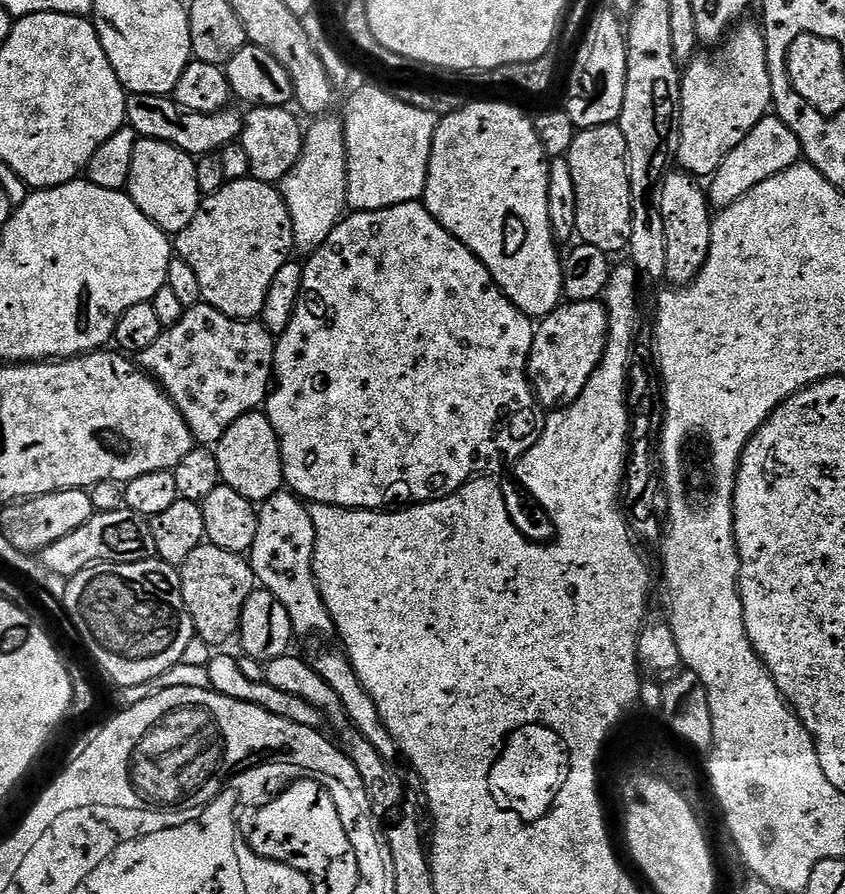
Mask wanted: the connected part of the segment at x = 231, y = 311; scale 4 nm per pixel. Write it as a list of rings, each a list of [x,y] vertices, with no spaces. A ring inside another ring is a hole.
[[[229,180],[222,186],[222,190],[218,190],[212,196],[206,196],[201,199],[200,208],[194,214],[194,218],[190,222],[190,226],[186,226],[186,230],[182,230],[175,237],[174,252],[179,259],[185,260],[190,266],[190,270],[194,270],[194,274],[198,274],[198,286],[202,286],[201,301],[209,304],[214,310],[218,310],[222,314],[226,314],[235,320],[256,320],[259,317],[262,306],[266,306],[266,293],[270,291],[270,282],[274,282],[274,277],[278,275],[278,270],[282,270],[284,264],[289,263],[290,257],[294,252],[294,241],[292,239],[292,219],[288,213],[288,207],[280,194],[279,187],[267,184],[261,180]]]

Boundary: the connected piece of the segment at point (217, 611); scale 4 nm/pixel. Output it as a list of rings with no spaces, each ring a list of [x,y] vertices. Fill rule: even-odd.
[[[205,542],[198,546],[198,550],[194,550],[194,554],[190,554],[190,558],[186,558],[186,562],[180,565],[179,569],[182,598],[186,602],[186,610],[192,619],[193,633],[213,646],[226,643],[231,636],[233,639],[240,630],[242,610],[246,606],[250,594],[257,591],[258,588],[258,581],[252,573],[251,563],[239,552],[222,550],[218,546]]]

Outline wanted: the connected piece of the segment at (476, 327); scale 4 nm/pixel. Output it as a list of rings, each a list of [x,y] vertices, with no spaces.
[[[423,203],[399,204],[398,206],[390,206],[382,210],[374,210],[373,212],[352,212],[345,215],[340,223],[330,234],[330,238],[326,238],[318,251],[311,253],[307,257],[304,264],[304,277],[302,278],[302,290],[300,297],[296,303],[296,309],[292,315],[292,321],[286,331],[276,340],[276,363],[274,365],[274,387],[271,389],[270,395],[266,401],[266,415],[268,421],[274,426],[276,437],[280,443],[280,457],[282,458],[282,466],[284,467],[284,482],[291,491],[305,501],[312,504],[332,504],[336,508],[371,508],[373,510],[388,510],[393,506],[411,506],[414,504],[423,504],[430,500],[440,500],[443,496],[454,494],[462,485],[467,484],[469,480],[479,477],[481,474],[496,474],[492,472],[500,472],[503,468],[511,469],[516,461],[521,460],[526,454],[526,450],[530,450],[530,446],[534,446],[534,442],[538,442],[538,438],[544,429],[544,421],[546,412],[541,407],[539,400],[528,378],[528,356],[531,353],[532,337],[534,333],[534,324],[527,314],[518,311],[504,292],[497,286],[496,279],[492,277],[486,265],[484,265],[469,248],[458,238],[454,238],[444,229],[441,224],[436,221],[424,207]]]

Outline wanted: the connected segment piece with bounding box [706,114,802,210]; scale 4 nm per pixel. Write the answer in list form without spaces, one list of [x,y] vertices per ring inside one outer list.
[[[775,114],[765,116],[758,126],[754,126],[754,130],[750,130],[750,134],[746,134],[746,138],[742,138],[742,142],[738,142],[738,146],[734,146],[734,150],[730,150],[730,154],[726,154],[722,166],[712,173],[712,185],[709,183],[706,188],[711,207],[716,210],[729,208],[738,202],[738,198],[754,190],[754,186],[766,182],[766,178],[782,174],[801,163],[801,160],[800,143],[794,130],[790,130],[790,126],[786,126],[786,122],[782,122]]]

